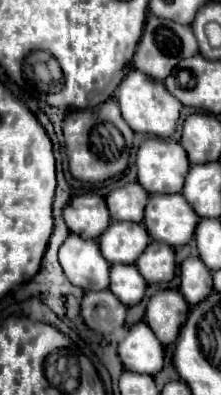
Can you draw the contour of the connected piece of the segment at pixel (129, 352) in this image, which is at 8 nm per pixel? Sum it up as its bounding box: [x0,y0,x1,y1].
[119,321,163,375]

